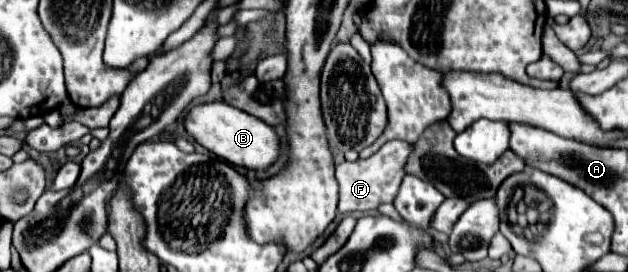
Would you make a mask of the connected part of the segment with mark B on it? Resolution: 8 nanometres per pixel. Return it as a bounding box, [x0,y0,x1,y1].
[184,100,280,170]

